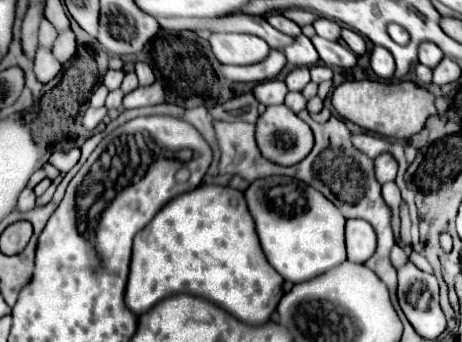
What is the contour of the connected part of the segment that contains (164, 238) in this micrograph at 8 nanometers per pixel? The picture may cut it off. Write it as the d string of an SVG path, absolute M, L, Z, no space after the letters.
M200 185L164 205L146 225L146 229L134 237L132 265L124 301L128 309L140 315L166 297L188 293L212 301L246 325L262 325L270 319L270 313L276 307L278 299L272 297L272 293L274 289L282 287L282 281L284 279L270 267L262 253L252 217L244 203L244 195L230 187Z

